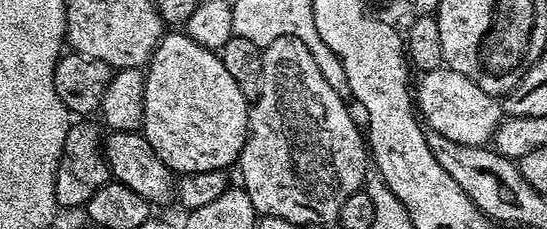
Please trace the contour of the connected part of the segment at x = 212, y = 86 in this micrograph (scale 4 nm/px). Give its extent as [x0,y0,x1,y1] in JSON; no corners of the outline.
[142,30,249,173]

